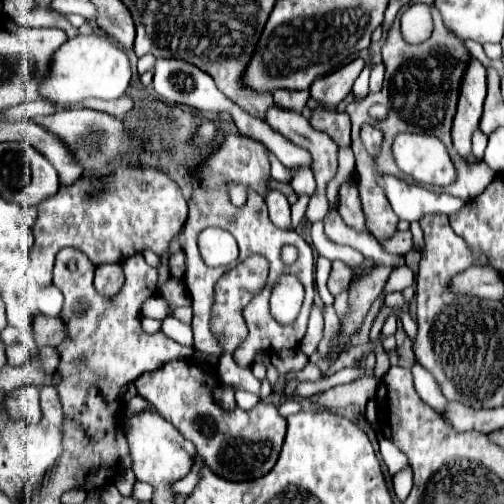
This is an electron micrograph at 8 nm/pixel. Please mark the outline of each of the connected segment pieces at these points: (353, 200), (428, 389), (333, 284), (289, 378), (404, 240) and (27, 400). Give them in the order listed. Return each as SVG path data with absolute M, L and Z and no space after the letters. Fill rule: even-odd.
M342 183L340 187L340 207L338 207L344 223L356 231L366 231L364 223L364 213L360 205L360 195L358 195L358 185L356 183Z
M414 363L412 373L414 373L414 387L416 387L420 399L434 409L444 407L446 399L440 395L440 389L436 387L436 381L432 379L432 375L428 375L428 371L424 371L418 363Z
M332 263L332 271L328 277L328 291L336 297L350 285L350 281L352 281L352 267L348 267L346 263Z
M306 363L306 365L302 367L302 371L292 372L286 375L286 385L294 380L315 381L318 377L320 377L320 375L322 375L322 373L320 373L320 369L318 369L314 363Z
M398 231L392 237L384 239L382 249L388 251L388 253L394 253L394 255L406 255L412 249L412 235L410 235L410 231Z
M22 385L16 391L8 393L4 401L4 411L12 419L24 419L26 423L38 423L42 411L38 403L38 389L32 385Z

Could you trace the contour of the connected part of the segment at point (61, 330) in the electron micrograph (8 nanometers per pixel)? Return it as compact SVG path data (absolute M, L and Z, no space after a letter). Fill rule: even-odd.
M38 315L34 319L34 329L36 329L36 345L42 347L42 345L52 345L56 347L64 333L66 333L66 325L62 319L58 317L48 317L48 315Z

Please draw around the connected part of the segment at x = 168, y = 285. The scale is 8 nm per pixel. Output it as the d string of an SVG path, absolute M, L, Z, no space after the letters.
M170 277L164 285L160 285L158 293L160 293L162 297L166 297L170 311L174 311L176 307L184 307L184 305L188 307L188 305L190 305L190 295L186 293L184 283L178 281L176 277Z

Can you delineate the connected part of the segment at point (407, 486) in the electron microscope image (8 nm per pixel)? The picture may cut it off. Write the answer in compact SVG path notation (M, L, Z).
M404 469L402 473L398 473L394 477L394 493L396 493L396 497L398 497L400 503L406 501L410 489L412 489L412 471L410 469Z

